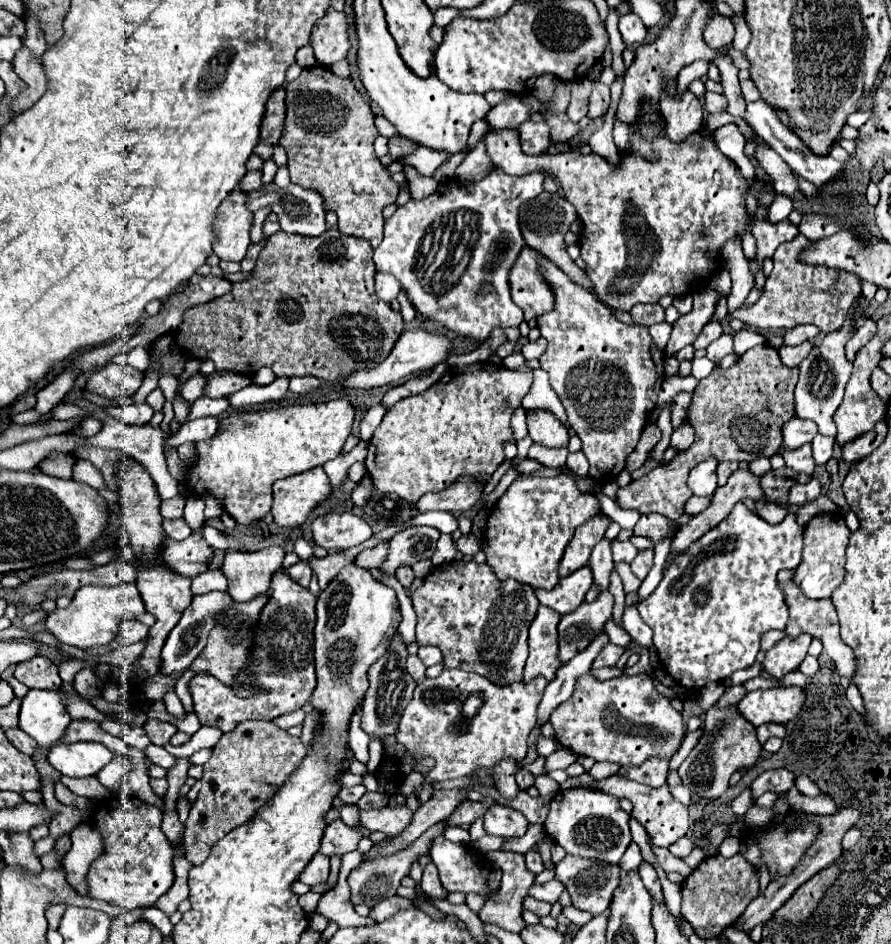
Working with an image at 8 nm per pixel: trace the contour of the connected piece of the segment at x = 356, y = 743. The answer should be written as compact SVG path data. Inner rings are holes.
M357 710L357 712L353 714L353 724L351 724L351 728L349 728L349 740L351 740L353 756L355 756L359 762L367 764L367 762L369 762L370 738L363 732L363 730L361 730L359 718L361 718L361 710Z

